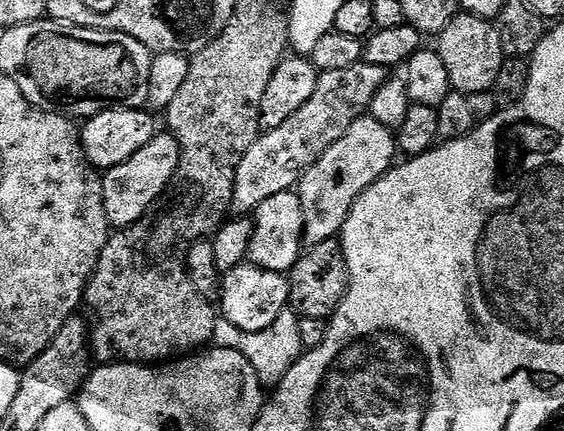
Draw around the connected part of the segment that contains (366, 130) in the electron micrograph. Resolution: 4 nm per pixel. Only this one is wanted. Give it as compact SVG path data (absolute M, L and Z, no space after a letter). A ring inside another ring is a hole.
M372 116L357 118L343 140L335 140L316 164L301 177L299 197L303 208L303 228L305 242L314 246L328 238L337 238L355 200L371 184L375 184L383 175L392 170L398 157L397 140L390 127L379 124Z

